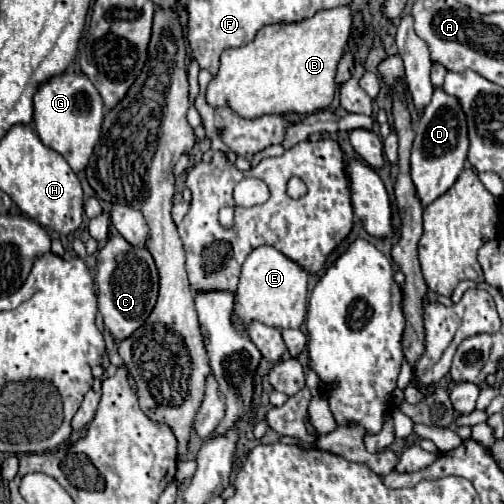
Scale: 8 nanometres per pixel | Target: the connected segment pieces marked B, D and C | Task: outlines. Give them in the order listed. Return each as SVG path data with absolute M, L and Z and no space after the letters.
M347 6L321 10L299 24L271 24L257 32L251 44L227 48L217 74L211 78L205 100L211 108L229 106L239 118L255 120L265 114L313 114L331 106L335 72L345 52L353 16Z
M437 88L433 92L431 104L415 122L415 134L417 136L411 154L411 178L423 206L429 206L435 198L445 194L455 184L467 160L467 152L469 152L467 118L463 116L463 108L459 108L459 98L447 96L443 88Z
M113 234L107 244L97 252L97 298L99 312L103 316L103 324L113 336L115 342L125 340L137 328L141 328L151 314L157 302L159 290L159 274L153 262L153 256L147 248L135 248L123 240L123 236Z

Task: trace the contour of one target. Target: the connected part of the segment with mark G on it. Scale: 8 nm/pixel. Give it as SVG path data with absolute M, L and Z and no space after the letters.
M65 72L39 86L35 94L35 130L45 146L59 152L75 172L87 168L87 160L101 136L103 100L91 80L83 74Z

